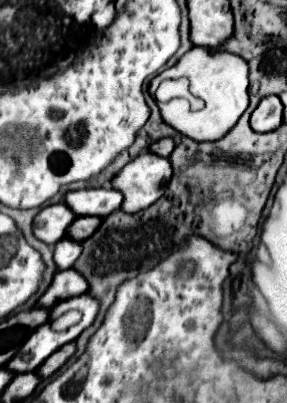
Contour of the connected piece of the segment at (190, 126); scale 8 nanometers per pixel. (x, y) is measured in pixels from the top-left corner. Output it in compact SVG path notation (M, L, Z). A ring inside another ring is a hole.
M194 46L188 54L184 54L180 58L180 62L164 72L160 72L152 82L150 82L150 94L156 92L158 84L166 78L174 78L174 76L186 76L190 80L190 92L204 100L206 108L194 112L190 110L190 102L188 100L172 100L168 104L158 104L162 118L166 124L170 124L172 128L180 130L180 134L190 136L196 142L212 142L212 140L220 140L222 136L226 136L232 126L236 126L236 122L240 120L240 116L246 112L248 104L250 104L250 96L248 96L248 64L246 60L242 60L240 56L232 54L232 52L204 52L204 48Z

